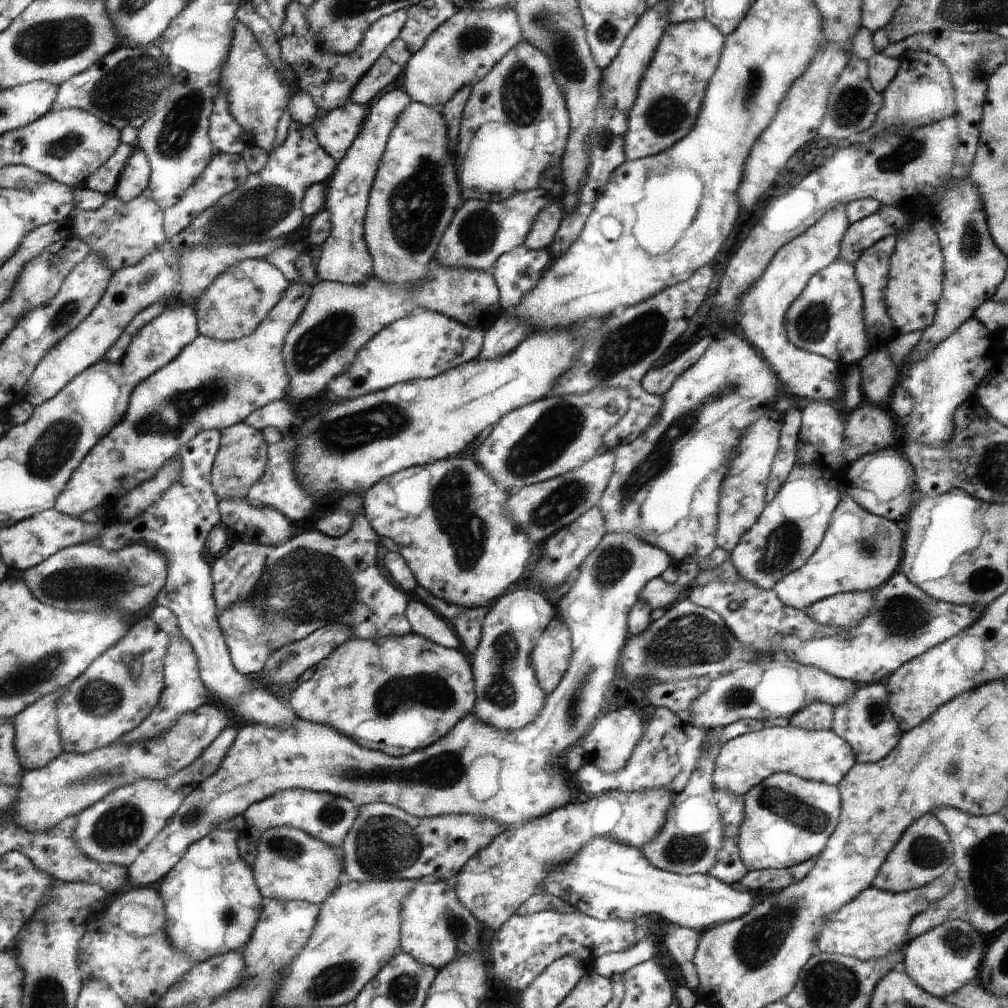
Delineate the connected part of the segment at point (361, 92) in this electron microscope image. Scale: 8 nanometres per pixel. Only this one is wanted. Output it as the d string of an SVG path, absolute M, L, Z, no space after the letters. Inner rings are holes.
M382 57L382 62L366 74L366 82L358 86L358 90L352 90L352 96L349 100L359 105L370 105L388 89L393 88L396 80L402 76L403 67L392 62L388 57Z

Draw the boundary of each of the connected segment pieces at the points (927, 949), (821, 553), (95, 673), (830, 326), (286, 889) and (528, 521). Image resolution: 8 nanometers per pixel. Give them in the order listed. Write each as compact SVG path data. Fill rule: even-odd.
M948 919L913 938L903 950L900 968L927 993L946 998L967 982L978 978L986 952L987 936L974 925L960 919Z
M841 493L840 502L836 505L828 530L825 532L821 546L804 566L788 573L772 589L786 606L805 611L816 601L830 598L838 593L856 591L875 591L886 584L891 576L899 572L903 557L905 532L902 523L872 514L862 508L848 493Z
M151 616L138 617L132 629L112 648L102 653L72 684L64 688L57 706L59 732L66 753L92 753L118 742L137 728L161 700L165 688L165 662L169 654L168 635Z
M838 258L818 272L788 310L785 329L796 347L828 357L843 369L858 364L872 345L865 331L863 296L854 265Z
M289 826L270 827L261 832L252 867L265 901L296 899L319 906L338 888L338 876L345 868L340 851L306 831Z
M606 450L602 454L599 454L596 458L591 458L589 461L586 461L582 466L579 466L577 469L571 470L569 473L562 474L561 477L556 477L544 482L539 482L530 486L525 486L524 489L520 489L519 491L514 492L510 496L510 502L508 502L508 514L510 514L510 518L512 518L512 522L517 524L518 529L524 531L529 538L529 541L533 544L536 542L545 542L548 538L554 536L556 532L560 530L564 530L566 527L570 526L574 521L577 520L578 517L581 517L584 513L588 512L593 506L599 505L602 496L604 496L605 490L608 488L609 481L612 480L612 474L615 466L615 462L612 459L614 457L614 450Z

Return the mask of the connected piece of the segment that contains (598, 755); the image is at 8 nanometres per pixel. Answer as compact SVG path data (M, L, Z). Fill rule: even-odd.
M618 708L608 712L602 718L598 718L593 728L580 740L585 752L585 762L596 765L610 774L617 773L628 764L633 750L641 742L642 732L644 732L644 726L630 708Z

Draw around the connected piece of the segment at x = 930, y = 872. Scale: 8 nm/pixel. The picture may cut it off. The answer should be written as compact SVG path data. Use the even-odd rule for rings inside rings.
M928 813L904 831L878 869L873 885L891 893L905 893L934 882L936 878L950 872L953 866L953 844L948 831L934 814Z

